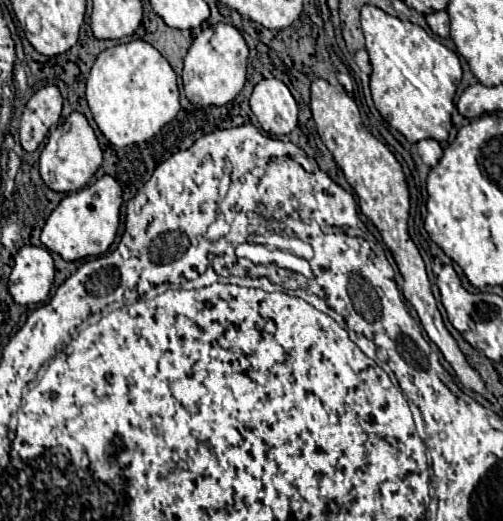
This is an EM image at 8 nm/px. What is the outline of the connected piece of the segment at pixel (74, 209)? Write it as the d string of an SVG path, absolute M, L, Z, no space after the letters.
M104 175L94 185L68 193L60 201L60 205L46 219L40 241L44 243L46 249L58 253L64 261L98 257L106 253L116 239L120 223L120 207L122 207L122 189L110 175Z

